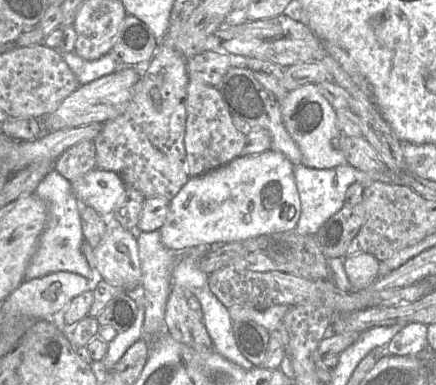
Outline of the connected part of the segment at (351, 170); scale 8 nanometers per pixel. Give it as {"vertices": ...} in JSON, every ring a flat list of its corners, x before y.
{"vertices":[[347,163,330,169,296,164,294,178,301,204,301,214,294,230,302,235,315,235,323,223,343,207,346,190,351,184,357,182,367,187,376,181,399,183,391,172,363,172]]}

